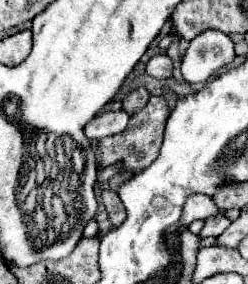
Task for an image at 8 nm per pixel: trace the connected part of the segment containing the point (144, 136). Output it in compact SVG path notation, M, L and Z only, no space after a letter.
M151 96L147 106L141 108L139 112L135 112L127 124L127 128L121 134L115 136L107 136L99 140L99 164L101 168L113 166L117 162L121 162L121 170L125 172L141 172L145 170L157 156L159 156L159 148L163 142L163 132L165 132L165 122L169 118L169 104L163 96Z

